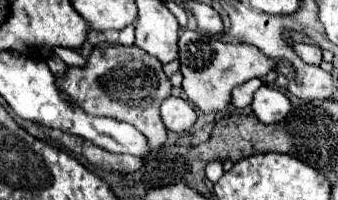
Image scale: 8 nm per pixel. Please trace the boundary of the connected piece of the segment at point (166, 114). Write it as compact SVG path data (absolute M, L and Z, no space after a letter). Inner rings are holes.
M171 95L165 103L161 103L161 119L169 131L183 133L193 127L197 111L185 99Z

